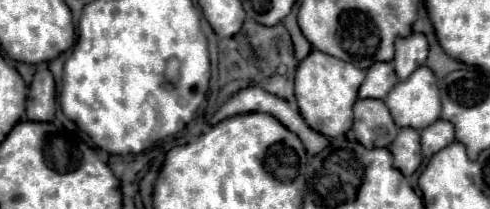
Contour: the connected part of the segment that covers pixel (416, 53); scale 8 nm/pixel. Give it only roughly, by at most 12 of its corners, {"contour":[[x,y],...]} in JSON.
{"contour":[[423,33],[395,41],[397,77],[407,79],[425,63],[429,47]]}

